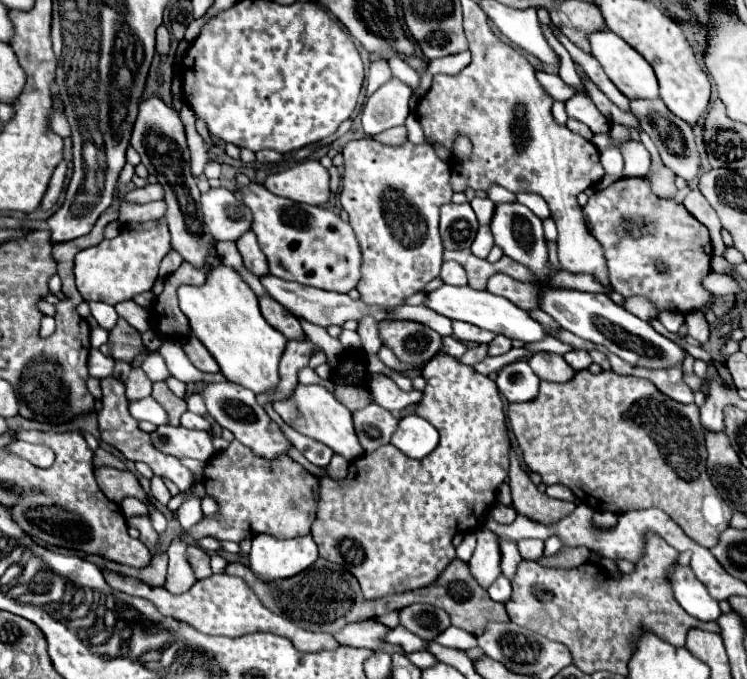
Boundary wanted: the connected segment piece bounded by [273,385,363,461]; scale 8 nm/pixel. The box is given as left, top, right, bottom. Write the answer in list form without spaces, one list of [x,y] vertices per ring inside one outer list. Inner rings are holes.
[[[297,385],[293,395],[289,395],[283,401],[275,401],[273,407],[289,427],[293,427],[295,431],[299,431],[307,437],[313,437],[313,439],[325,443],[337,455],[343,455],[347,461],[353,461],[363,455],[363,447],[359,445],[355,429],[353,429],[351,411],[343,403],[339,403],[327,387],[323,387],[323,385]]]

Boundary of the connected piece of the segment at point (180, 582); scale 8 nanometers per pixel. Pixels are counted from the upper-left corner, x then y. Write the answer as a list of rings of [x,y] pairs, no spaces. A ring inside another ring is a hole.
[[[175,539],[171,543],[171,547],[167,549],[169,569],[167,569],[165,589],[171,591],[171,593],[185,593],[197,581],[195,575],[193,575],[193,569],[187,563],[185,549],[187,549],[187,545],[185,545],[183,539]]]

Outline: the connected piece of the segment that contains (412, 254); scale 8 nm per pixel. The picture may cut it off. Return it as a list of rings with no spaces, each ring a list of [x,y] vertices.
[[[371,137],[349,141],[343,147],[345,169],[341,177],[339,201],[343,209],[349,213],[349,223],[359,239],[363,251],[363,267],[361,281],[357,291],[361,299],[369,305],[381,307],[399,307],[403,301],[421,291],[423,285],[439,277],[443,265],[443,245],[439,237],[439,207],[451,201],[451,185],[449,185],[449,165],[441,161],[431,145],[413,145],[405,141],[403,145],[383,145]]]

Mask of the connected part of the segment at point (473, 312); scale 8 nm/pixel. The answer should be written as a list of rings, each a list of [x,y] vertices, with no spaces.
[[[441,285],[439,289],[431,291],[425,299],[425,307],[429,307],[431,311],[445,315],[449,319],[457,319],[457,321],[467,321],[471,325],[477,325],[481,329],[489,329],[495,333],[501,333],[509,339],[519,339],[519,341],[527,341],[527,343],[535,343],[543,339],[543,329],[537,321],[533,321],[527,311],[519,309],[517,305],[513,305],[511,301],[507,301],[505,297],[493,295],[489,291],[477,291],[471,289],[469,285],[465,287],[455,287],[455,285]]]

